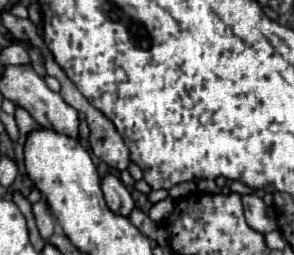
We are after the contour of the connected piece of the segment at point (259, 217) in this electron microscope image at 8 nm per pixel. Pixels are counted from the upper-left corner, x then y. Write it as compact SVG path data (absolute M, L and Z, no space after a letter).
M244 194L242 204L244 204L246 222L250 228L254 228L260 234L276 230L276 222L266 218L266 204L262 202L262 198L258 198L256 194Z

